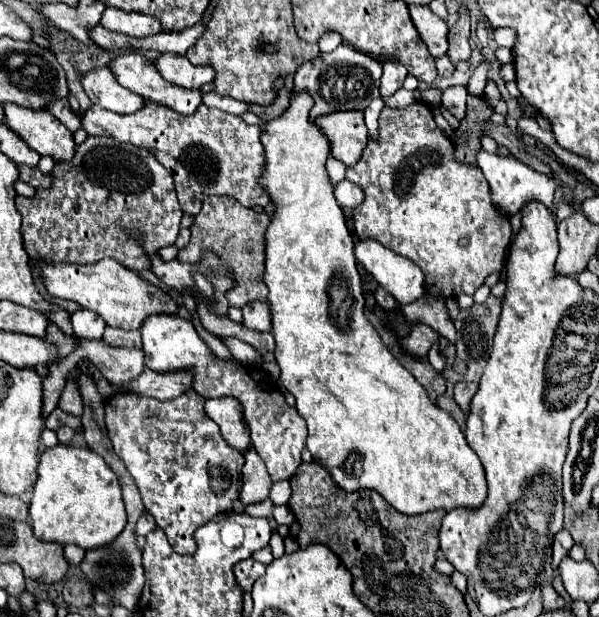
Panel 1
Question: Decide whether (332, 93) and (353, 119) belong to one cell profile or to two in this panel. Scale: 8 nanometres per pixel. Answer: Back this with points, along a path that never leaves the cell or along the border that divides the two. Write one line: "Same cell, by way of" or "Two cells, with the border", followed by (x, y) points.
Two cells, with the border (315, 121), (315, 119), (318, 118), (318, 116), (323, 116), (334, 112), (346, 110), (363, 111)

